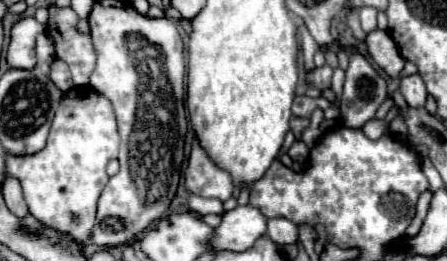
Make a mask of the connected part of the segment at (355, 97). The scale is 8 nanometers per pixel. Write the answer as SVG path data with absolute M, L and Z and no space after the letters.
M347 46L345 52L349 56L349 68L345 70L341 98L343 126L361 128L387 100L387 82L355 46Z

